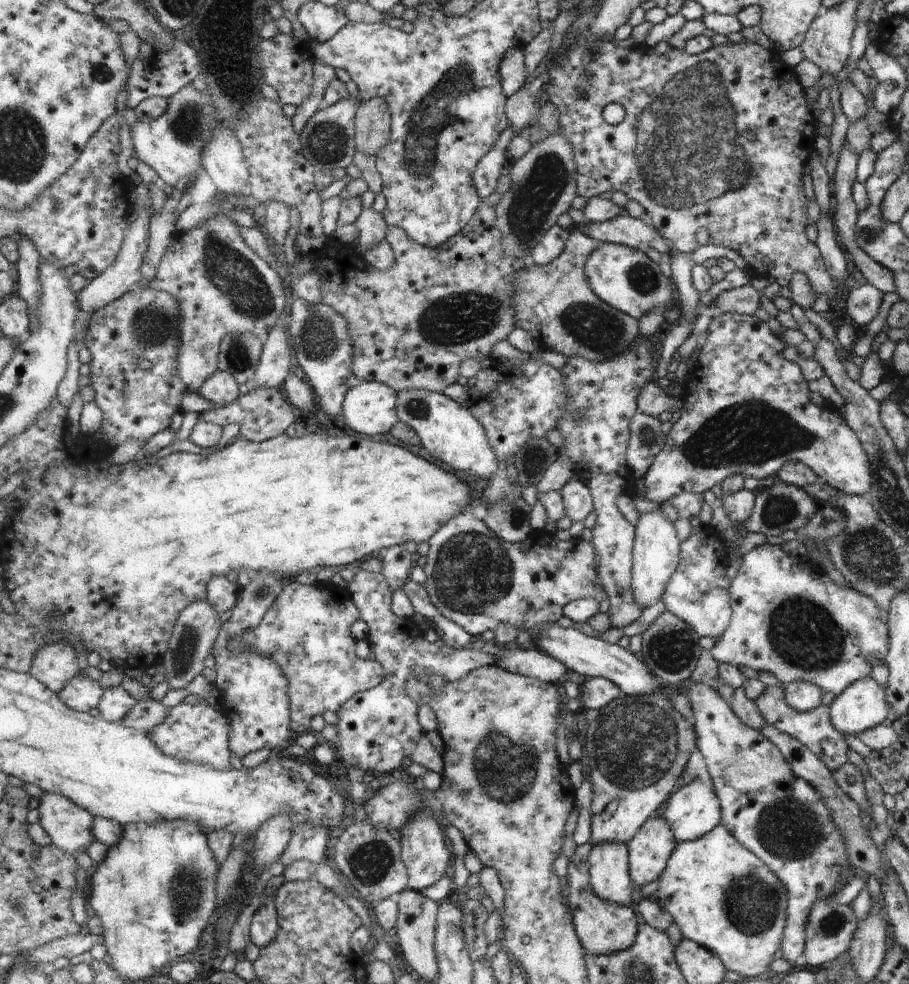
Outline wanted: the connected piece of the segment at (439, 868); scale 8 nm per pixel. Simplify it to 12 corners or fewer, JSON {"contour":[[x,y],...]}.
{"contour":[[429,810],[398,834],[409,888],[447,874],[454,858]]}

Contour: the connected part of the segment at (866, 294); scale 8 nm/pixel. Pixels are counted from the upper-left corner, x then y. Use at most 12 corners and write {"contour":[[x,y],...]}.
{"contour":[[853,287],[844,311],[861,328],[876,317],[882,291]]}

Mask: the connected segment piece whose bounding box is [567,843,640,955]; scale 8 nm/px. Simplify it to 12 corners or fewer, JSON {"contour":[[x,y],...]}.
{"contour":[[592,844],[568,862],[568,903],[590,954],[633,947],[635,907],[603,901],[590,882]]}

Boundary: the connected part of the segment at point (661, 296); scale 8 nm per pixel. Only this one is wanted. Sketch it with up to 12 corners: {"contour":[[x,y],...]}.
{"contour":[[603,243],[586,276],[597,296],[635,319],[675,302],[645,252]]}

